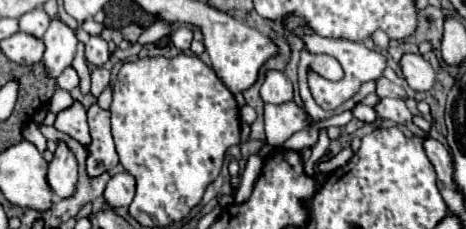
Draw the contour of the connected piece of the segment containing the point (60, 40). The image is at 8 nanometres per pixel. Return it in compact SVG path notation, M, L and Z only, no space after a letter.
M52 20L44 34L44 68L48 78L58 78L74 60L76 54L76 34L60 20Z

